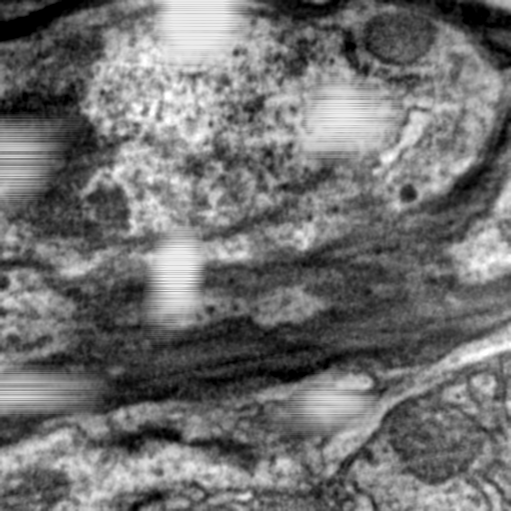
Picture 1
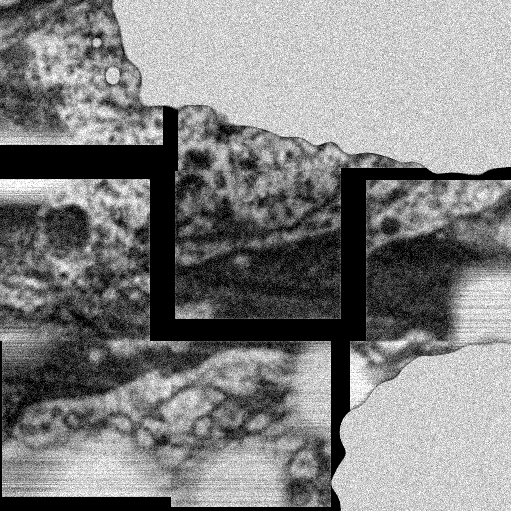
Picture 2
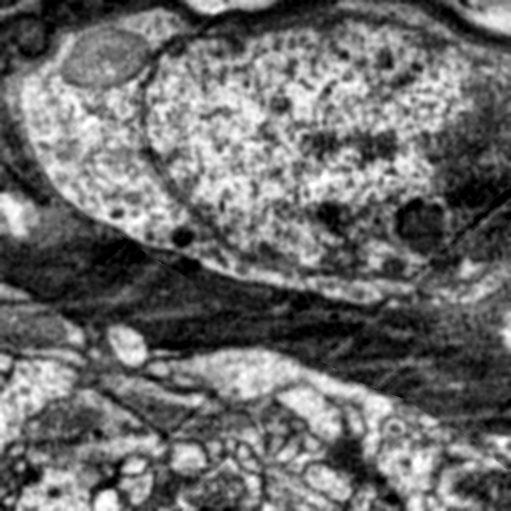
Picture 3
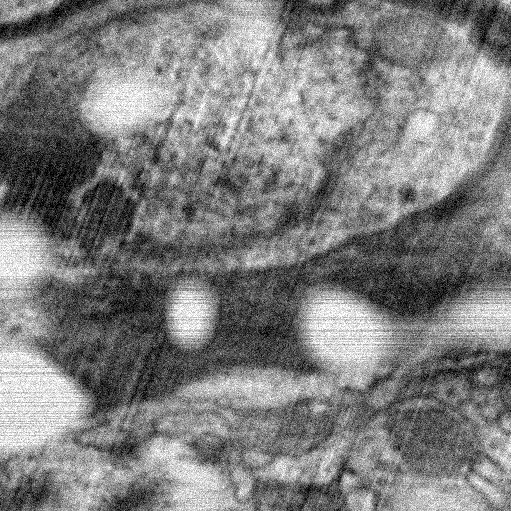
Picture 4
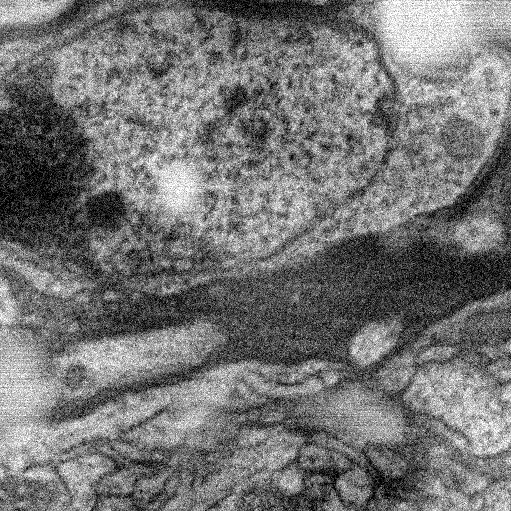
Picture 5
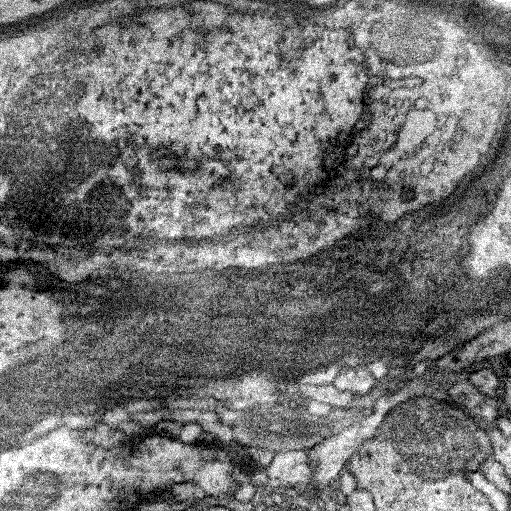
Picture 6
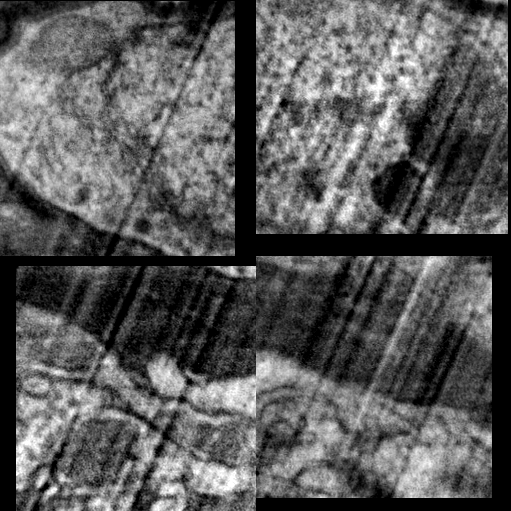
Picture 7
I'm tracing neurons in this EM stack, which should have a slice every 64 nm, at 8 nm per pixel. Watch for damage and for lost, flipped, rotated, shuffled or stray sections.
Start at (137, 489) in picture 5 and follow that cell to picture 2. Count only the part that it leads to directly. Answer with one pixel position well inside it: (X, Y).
(169, 454)

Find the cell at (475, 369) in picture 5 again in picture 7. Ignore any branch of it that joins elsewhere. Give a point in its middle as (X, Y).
(68, 400)

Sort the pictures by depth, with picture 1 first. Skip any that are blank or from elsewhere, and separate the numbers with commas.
1, 6, 4, 7, 3, 2, 5

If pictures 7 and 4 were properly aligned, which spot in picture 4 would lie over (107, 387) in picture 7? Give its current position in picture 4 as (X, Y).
(418, 377)

